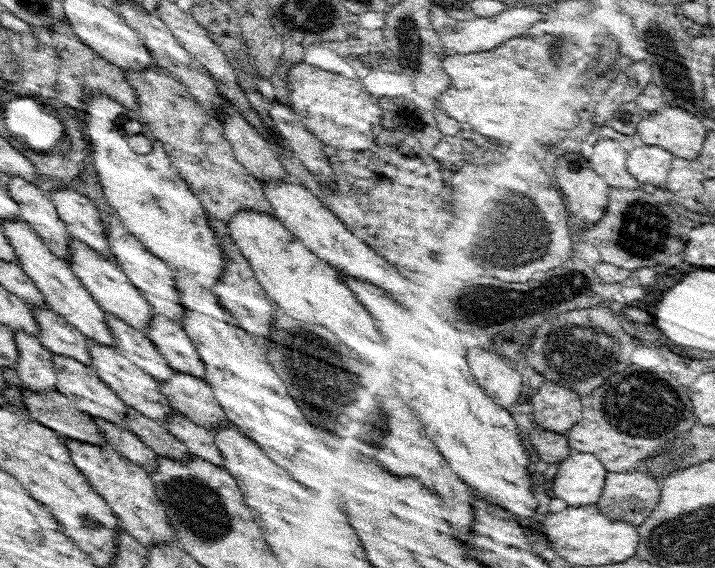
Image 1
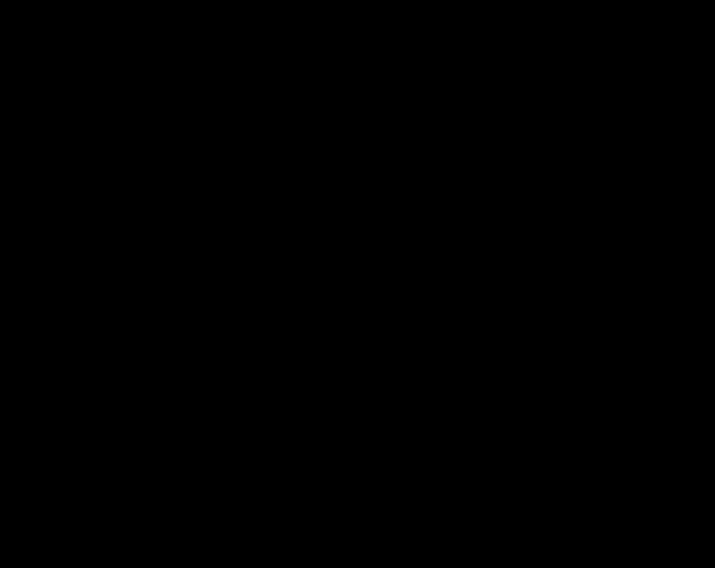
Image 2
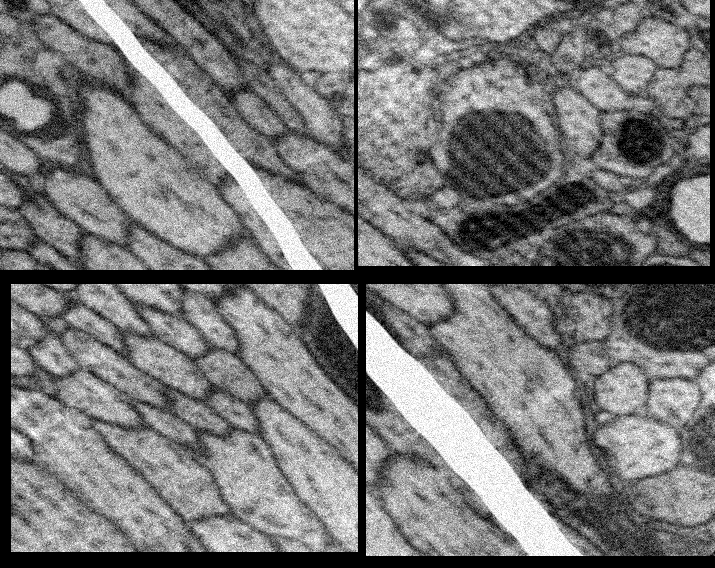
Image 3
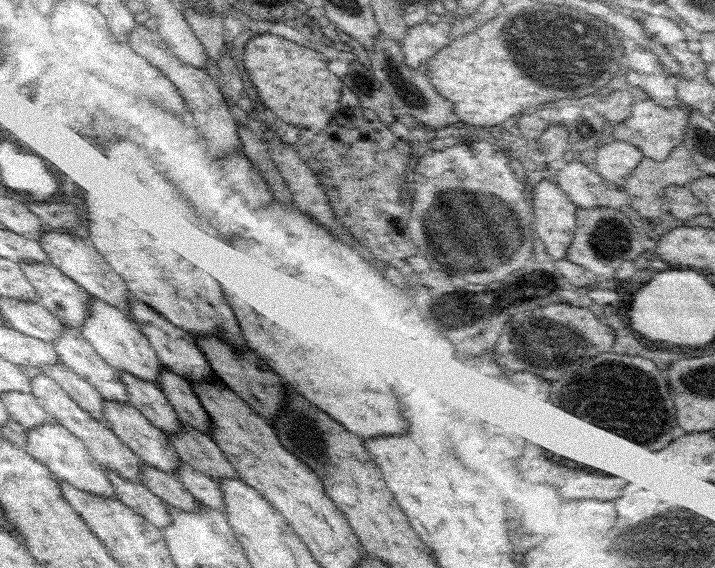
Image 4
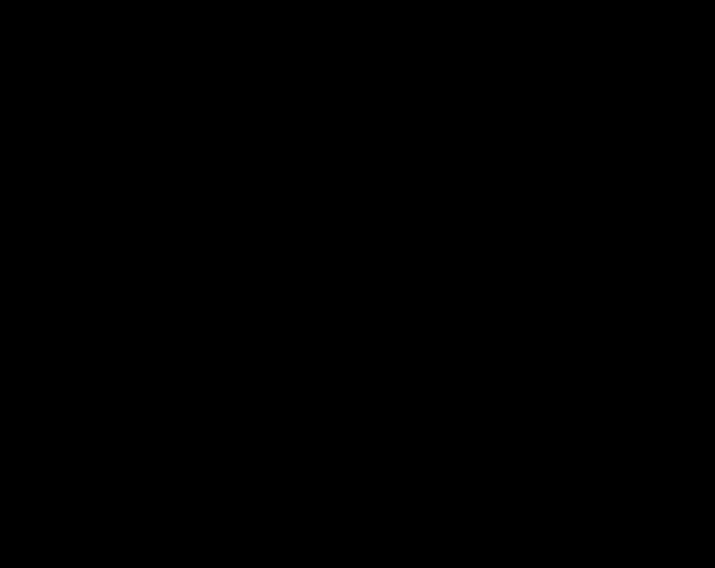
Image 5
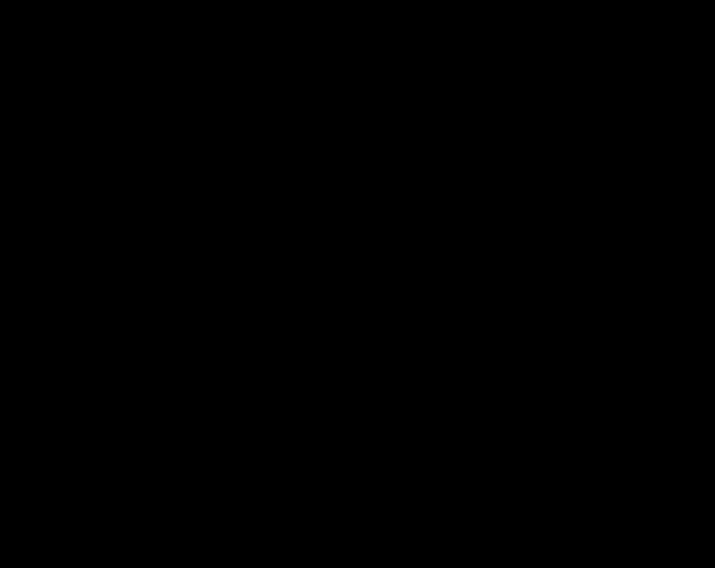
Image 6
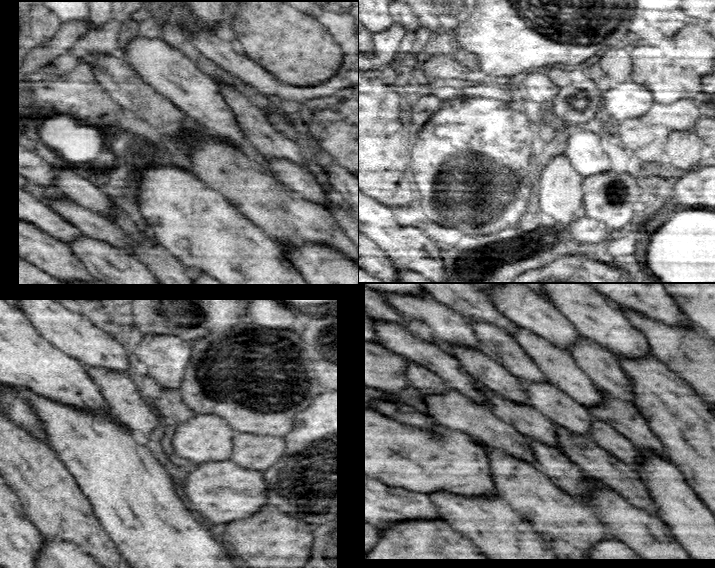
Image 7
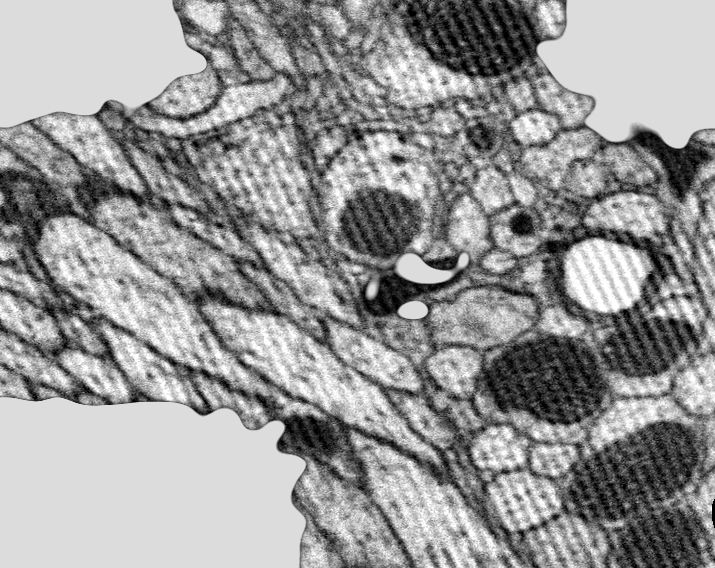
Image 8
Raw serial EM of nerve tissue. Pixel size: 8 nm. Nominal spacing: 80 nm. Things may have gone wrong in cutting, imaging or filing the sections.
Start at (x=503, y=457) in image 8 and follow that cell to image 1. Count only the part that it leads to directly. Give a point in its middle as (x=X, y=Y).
(x=580, y=480)

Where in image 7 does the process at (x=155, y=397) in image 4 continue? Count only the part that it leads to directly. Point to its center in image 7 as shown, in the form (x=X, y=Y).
(x=561, y=368)

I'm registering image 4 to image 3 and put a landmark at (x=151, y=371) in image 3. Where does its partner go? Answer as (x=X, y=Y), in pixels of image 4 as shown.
(x=119, y=430)

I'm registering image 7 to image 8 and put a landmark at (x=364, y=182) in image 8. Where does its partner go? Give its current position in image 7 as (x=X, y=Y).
(x=454, y=145)

